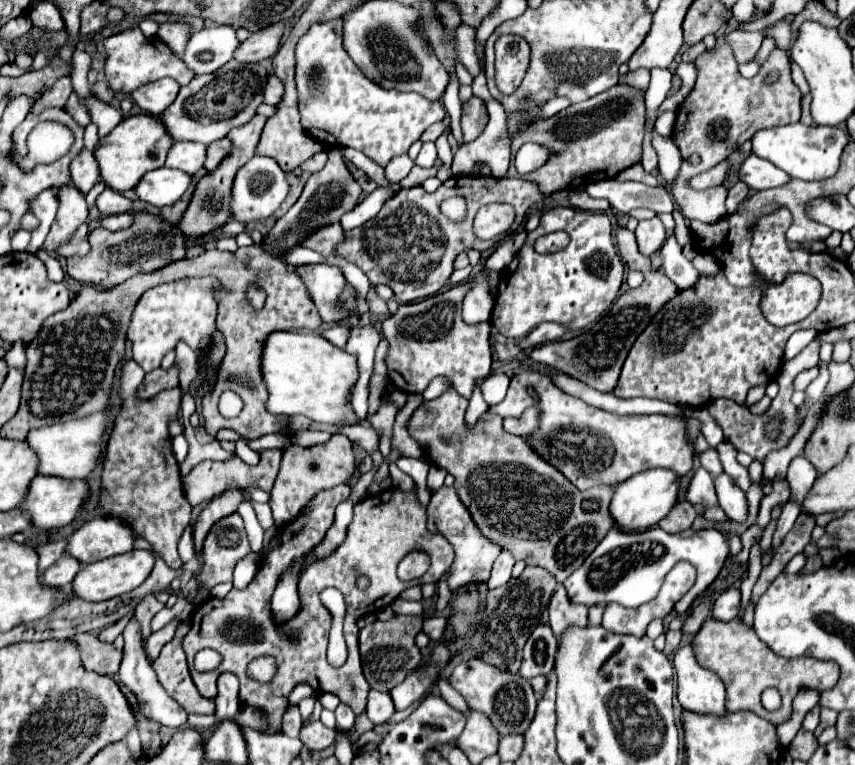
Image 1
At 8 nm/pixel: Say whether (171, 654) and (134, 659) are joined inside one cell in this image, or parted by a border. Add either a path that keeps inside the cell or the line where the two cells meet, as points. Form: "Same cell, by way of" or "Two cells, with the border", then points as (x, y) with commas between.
Two cells, with the border (153, 666), (158, 683), (189, 714)

